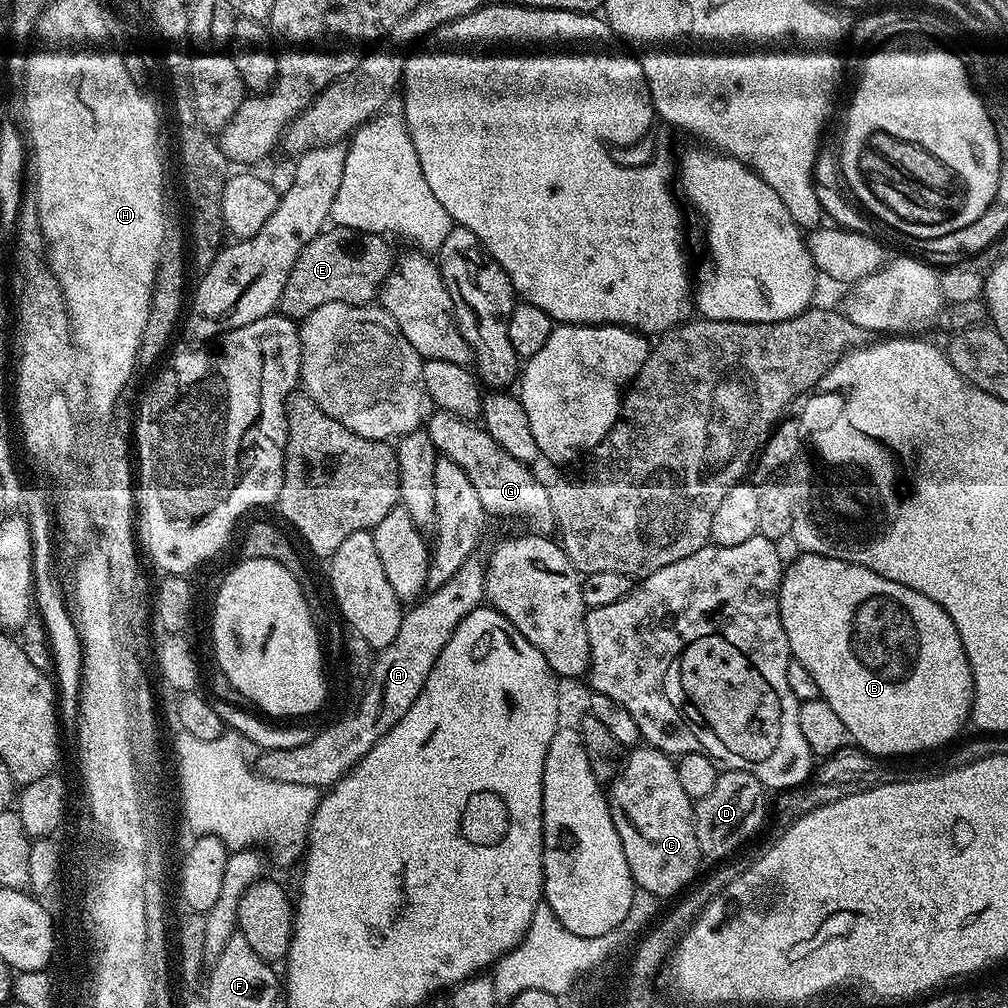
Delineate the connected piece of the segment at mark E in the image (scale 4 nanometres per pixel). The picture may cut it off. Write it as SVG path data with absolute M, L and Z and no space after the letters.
M325 230L310 238L302 254L298 254L298 262L294 262L294 270L290 270L286 286L282 290L279 315L299 322L318 310L318 306L326 306L326 302L371 305L377 299L380 285L392 271L394 252L392 256L386 245L372 244L365 252L355 256L344 245L345 233L340 230L332 231L336 232Z

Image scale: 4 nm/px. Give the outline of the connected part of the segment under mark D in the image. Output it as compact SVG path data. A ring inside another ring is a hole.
M724 770L717 775L714 790L695 801L694 823L700 855L705 861L720 862L731 857L764 824L764 807L769 807L764 783L749 772Z

